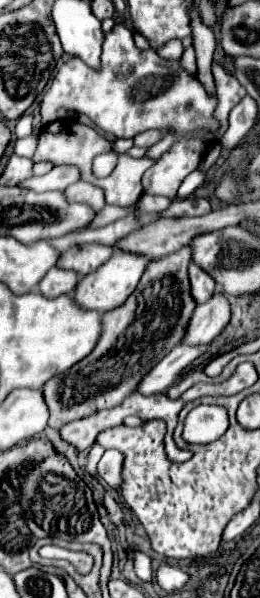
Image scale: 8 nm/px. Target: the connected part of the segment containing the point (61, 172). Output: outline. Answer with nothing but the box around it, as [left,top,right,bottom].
[19,166,81,192]

